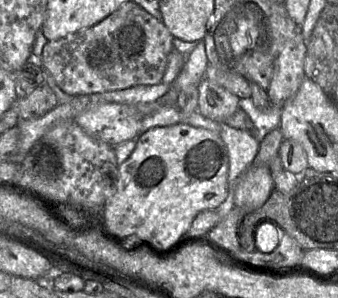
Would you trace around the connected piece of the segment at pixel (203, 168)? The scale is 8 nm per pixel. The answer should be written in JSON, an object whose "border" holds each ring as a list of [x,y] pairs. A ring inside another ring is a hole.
{"border":[[[182,122],[172,126],[155,127],[137,138],[130,157],[119,165],[117,188],[104,207],[107,232],[121,239],[143,243],[164,252],[185,238],[195,217],[202,211],[217,209],[228,195],[227,149],[215,133]]]}

